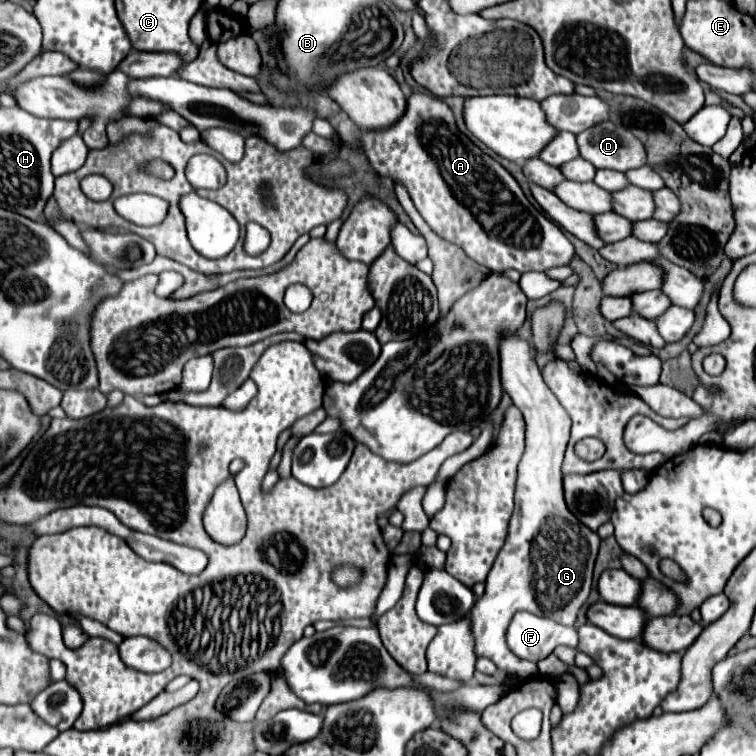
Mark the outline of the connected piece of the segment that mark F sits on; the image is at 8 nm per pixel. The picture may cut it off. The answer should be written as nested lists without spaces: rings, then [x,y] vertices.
[[[517,612],[507,630],[507,644],[519,658],[539,662],[561,644],[579,650],[579,636],[575,628],[561,626],[531,612]]]

